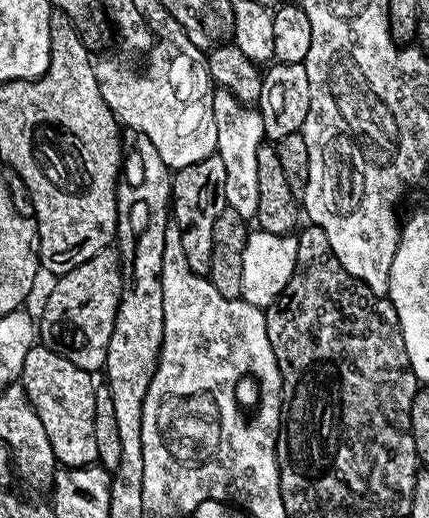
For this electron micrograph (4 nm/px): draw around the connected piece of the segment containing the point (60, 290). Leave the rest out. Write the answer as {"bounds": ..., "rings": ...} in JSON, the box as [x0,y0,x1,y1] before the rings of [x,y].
{"bounds":[37,248,121,375],"rings":[[[114,248],[97,251],[93,259],[85,259],[81,267],[58,274],[55,286],[43,305],[43,318],[37,321],[37,337],[49,351],[65,355],[69,363],[77,363],[86,373],[95,375],[107,364],[109,339],[115,326],[115,311],[121,292],[121,262]]]}

